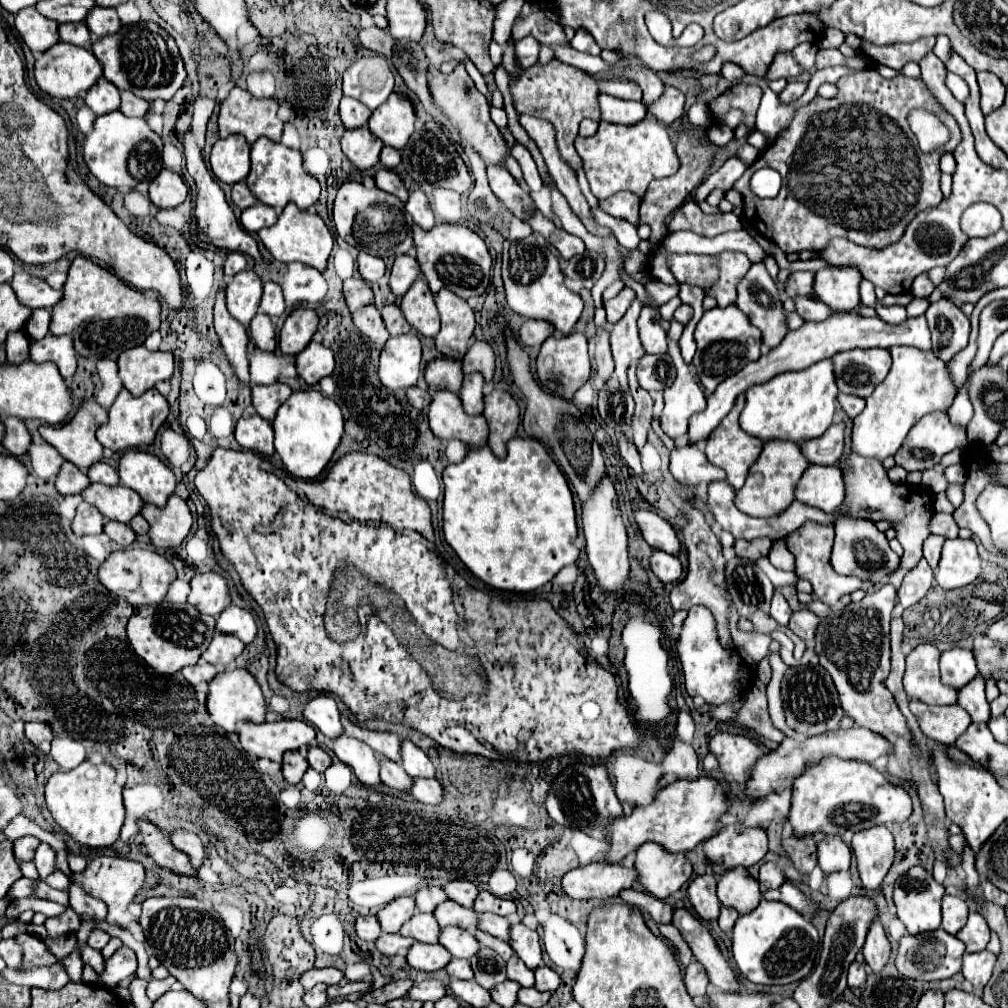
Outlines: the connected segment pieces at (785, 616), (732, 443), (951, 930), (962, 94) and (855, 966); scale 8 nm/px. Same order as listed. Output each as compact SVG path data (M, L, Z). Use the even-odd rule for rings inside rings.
M774 592L772 608L770 608L770 616L772 616L778 624L782 624L782 626L786 626L786 624L788 624L788 620L790 620L790 616L792 616L790 606L788 606L786 598L784 598L780 592Z
M744 394L736 398L732 412L716 426L706 444L708 460L726 472L726 480L738 490L748 474L748 468L762 452L762 442L742 432L738 416L744 408Z
M944 896L942 898L942 928L948 934L958 934L958 930L966 924L968 904L960 896Z
M948 72L948 74L946 74L946 86L948 86L950 92L956 96L956 100L964 102L964 100L968 98L968 92L970 92L970 90L968 90L968 84L966 84L960 76Z
M856 960L850 964L850 968L848 968L848 986L850 988L860 988L860 984L864 982L864 978L866 978L866 972L864 972L864 968L862 968L862 964L858 964Z

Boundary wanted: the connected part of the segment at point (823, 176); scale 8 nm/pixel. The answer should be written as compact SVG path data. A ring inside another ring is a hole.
M876 70L858 72L852 76L842 76L838 80L838 98L826 100L816 96L810 104L802 106L792 124L780 138L760 154L760 158L742 174L742 178L734 184L744 196L744 214L750 214L754 220L754 228L764 234L764 238L778 244L786 254L790 252L822 252L832 238L848 238L854 244L866 248L886 248L890 238L900 238L906 226L916 218L918 212L928 208L928 202L938 202L940 192L940 156L944 152L954 152L960 144L962 134L956 120L938 104L932 92L924 86L922 80L914 80L908 76L896 76L892 80L882 78ZM924 108L934 112L952 132L952 140L932 154L924 154L916 142L914 134L908 126L908 110ZM760 168L774 168L782 176L782 188L776 198L758 198L750 190L750 178Z

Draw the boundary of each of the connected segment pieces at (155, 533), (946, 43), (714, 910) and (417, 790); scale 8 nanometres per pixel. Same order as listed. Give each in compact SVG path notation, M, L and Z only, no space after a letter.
M176 494L168 498L168 504L164 508L146 504L142 508L142 516L150 524L148 536L152 538L152 544L160 548L180 546L192 526L192 514L186 502Z
M938 36L938 38L936 38L934 54L936 54L942 62L948 62L948 58L950 58L950 54L952 54L952 46L950 46L950 40L948 40L946 36Z
M710 870L690 882L688 898L690 898L696 914L702 920L716 920L720 914L722 904L716 896L716 884L718 884L718 878Z
M416 778L410 796L424 804L440 804L444 800L444 788L436 778Z

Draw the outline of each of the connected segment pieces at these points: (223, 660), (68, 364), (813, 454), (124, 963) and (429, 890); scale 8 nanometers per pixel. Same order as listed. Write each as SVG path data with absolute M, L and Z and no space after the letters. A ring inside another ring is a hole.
M214 632L214 638L212 638L208 650L202 654L202 660L210 662L218 668L226 668L242 654L242 650L244 650L244 644L236 636Z
M48 334L30 346L32 362L54 362L64 378L74 376L76 372L76 352L70 336Z
M842 422L832 424L832 428L824 432L824 436L800 444L800 450L810 464L822 464L822 466L836 464L836 460L840 460L844 450L844 424Z
M122 946L110 960L106 960L106 968L100 974L100 984L106 988L116 988L120 980L126 980L136 974L136 954Z
M434 886L420 888L416 894L416 906L420 912L434 912L436 906L446 900L448 900L448 896L442 892L442 888L434 888Z

